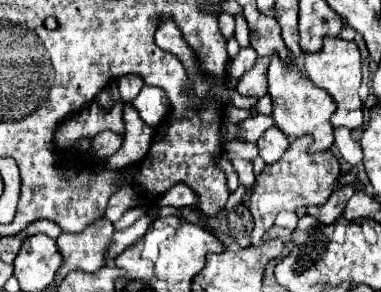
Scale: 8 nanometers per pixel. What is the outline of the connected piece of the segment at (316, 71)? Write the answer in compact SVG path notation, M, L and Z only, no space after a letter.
M326 37L320 53L304 53L304 71L314 85L326 89L336 101L336 111L330 117L330 123L334 127L356 129L362 125L362 103L358 99L362 69L360 69L360 51L354 41L346 41L342 37Z

